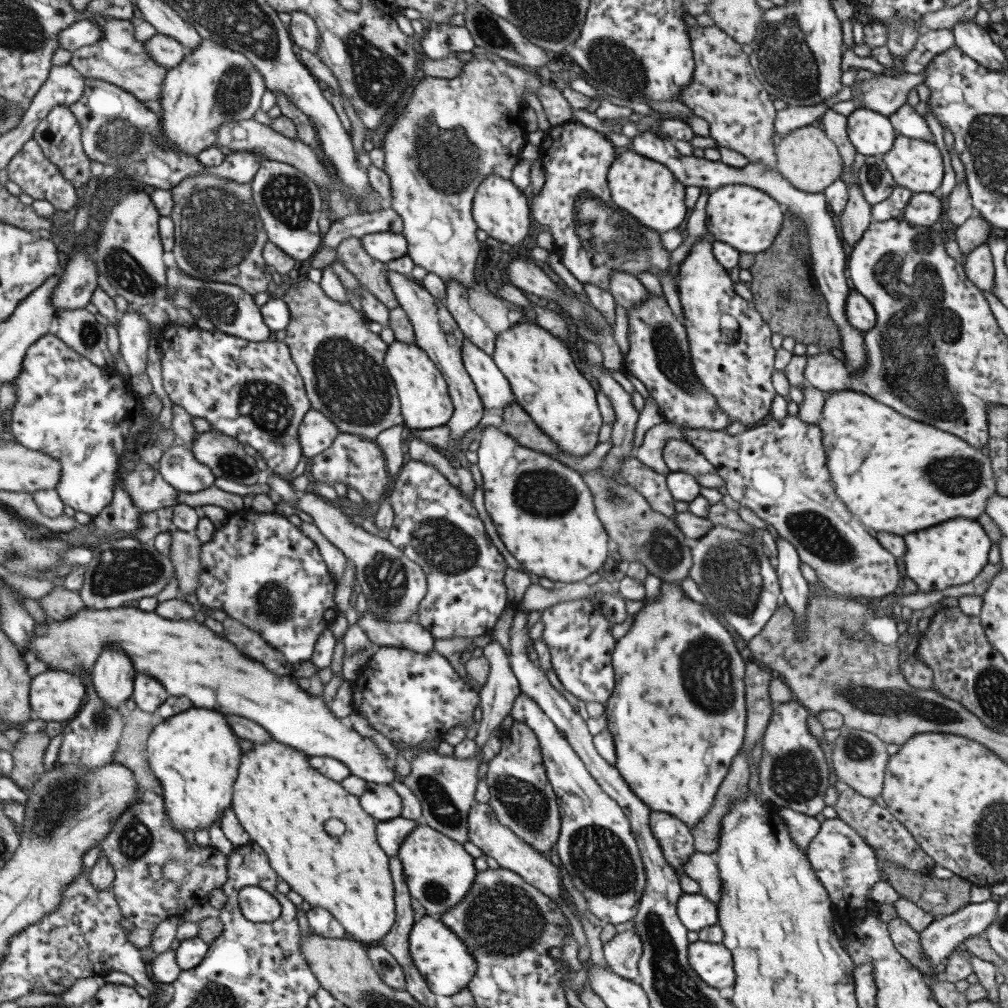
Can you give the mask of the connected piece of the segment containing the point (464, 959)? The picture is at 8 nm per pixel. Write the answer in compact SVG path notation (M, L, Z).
M424 914L415 919L408 934L408 951L415 968L434 995L453 996L466 988L476 971L475 959L465 944L436 917Z

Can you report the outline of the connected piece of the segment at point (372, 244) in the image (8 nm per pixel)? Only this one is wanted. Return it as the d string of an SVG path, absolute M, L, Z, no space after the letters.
M374 232L358 239L363 251L383 264L406 255L406 240L400 232Z

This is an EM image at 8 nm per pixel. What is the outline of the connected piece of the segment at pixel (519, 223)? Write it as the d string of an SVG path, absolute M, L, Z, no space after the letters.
M496 174L486 176L477 185L471 214L476 227L486 232L489 238L495 238L499 243L505 242L511 246L519 244L527 236L529 224L532 223L529 199L519 188L513 186L510 180Z

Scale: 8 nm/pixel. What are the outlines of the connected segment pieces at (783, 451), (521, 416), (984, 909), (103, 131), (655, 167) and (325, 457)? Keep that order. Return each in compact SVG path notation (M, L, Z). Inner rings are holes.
M785 415L785 418L781 420L775 420L768 417L763 422L755 426L749 426L745 431L737 435L727 435L723 430L721 431L712 431L707 429L692 429L689 427L679 428L686 440L688 448L693 448L698 451L699 454L702 454L705 457L705 460L708 460L713 466L715 473L717 473L725 484L727 497L738 502L741 507L748 508L750 511L753 511L755 516L758 516L762 521L765 521L766 524L771 524L777 536L783 538L785 542L793 545L796 553L798 554L800 562L810 566L817 578L817 587L828 593L837 593L842 594L844 598L863 598L866 599L875 599L877 600L880 597L884 597L887 594L891 594L893 590L897 589L901 575L899 570L897 570L897 564L893 555L889 554L884 548L881 548L881 545L877 543L877 540L874 538L874 535L865 530L864 526L859 522L859 519L853 516L848 510L847 507L837 498L837 495L834 493L834 488L832 485L832 480L830 479L829 473L827 472L825 466L825 453L824 448L821 444L821 431L816 424L805 424L802 422L799 416L797 415Z
M514 402L507 404L502 410L498 428L525 448L551 456L560 452L558 446L543 434L530 416Z
M989 898L981 903L969 903L963 908L943 916L936 918L922 931L918 932L918 939L922 948L922 956L932 966L936 966L947 958L948 954L958 945L973 935L983 935L988 924L993 922L997 912L997 902L995 898Z
M84 79L85 86L83 94L77 99L77 102L70 104L68 109L76 118L77 124L80 126L80 141L85 156L89 160L101 162L107 172L125 173L139 182L145 182L155 189L170 190L177 186L188 174L198 174L198 172L209 173L210 176L218 176L223 180L232 180L237 184L250 183L254 177L260 162L266 159L265 156L258 152L235 152L226 151L224 159L219 166L204 166L195 156L187 156L181 152L179 148L174 148L160 132L160 120L158 115L145 108L141 101L137 100L132 94L121 90L114 84L99 79Z
M628 147L617 152L615 160L608 168L606 181L613 204L659 234L677 228L687 216L688 209L683 205L685 186L675 180L667 166L639 156Z
M341 432L335 435L329 448L309 457L309 474L311 474L311 480L317 484L321 482L332 486L334 482L340 482L346 488L353 488L370 503L382 499L381 494L385 492L385 486L389 482L382 450L374 441L361 438L360 435Z

